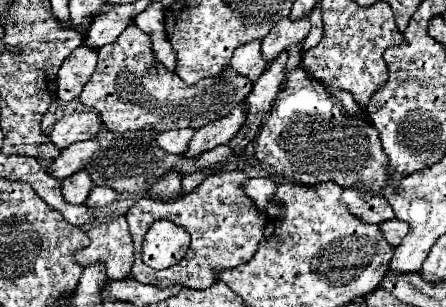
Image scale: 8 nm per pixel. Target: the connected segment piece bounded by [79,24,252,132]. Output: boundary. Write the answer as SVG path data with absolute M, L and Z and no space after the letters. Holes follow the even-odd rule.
M130 24L116 42L98 50L98 66L86 82L79 100L87 107L100 112L102 122L112 132L152 128L156 132L174 128L202 128L204 124L228 116L230 110L244 100L252 90L252 82L236 76L232 68L220 76L200 80L198 84L186 84L180 76L164 72L152 56L148 36ZM100 84L106 88L100 88Z

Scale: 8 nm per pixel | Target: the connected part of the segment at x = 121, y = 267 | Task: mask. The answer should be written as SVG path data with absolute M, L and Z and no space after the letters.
M118 212L108 216L108 224L92 224L86 232L90 244L74 250L72 258L82 266L102 264L108 280L122 280L132 266L132 238L128 236L126 218Z

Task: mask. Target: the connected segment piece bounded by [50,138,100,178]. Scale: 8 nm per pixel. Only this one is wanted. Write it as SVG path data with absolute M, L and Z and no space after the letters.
M98 138L70 144L68 148L64 148L64 152L60 152L56 162L52 162L52 166L50 166L52 176L56 176L56 178L68 178L68 176L76 174L78 170L82 170L90 162L90 158L94 156L94 152L98 148L100 148Z

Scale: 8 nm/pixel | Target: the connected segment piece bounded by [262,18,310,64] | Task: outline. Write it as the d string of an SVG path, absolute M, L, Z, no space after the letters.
M308 18L280 20L280 24L276 24L276 28L272 28L272 32L262 40L262 58L270 64L272 60L276 60L276 56L280 56L280 52L288 50L298 42L304 42L308 32L310 32Z

